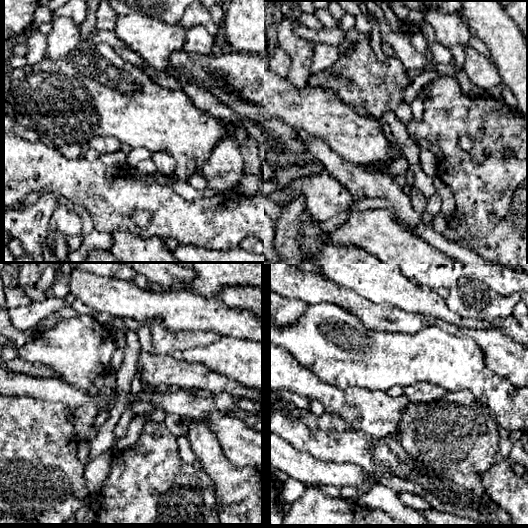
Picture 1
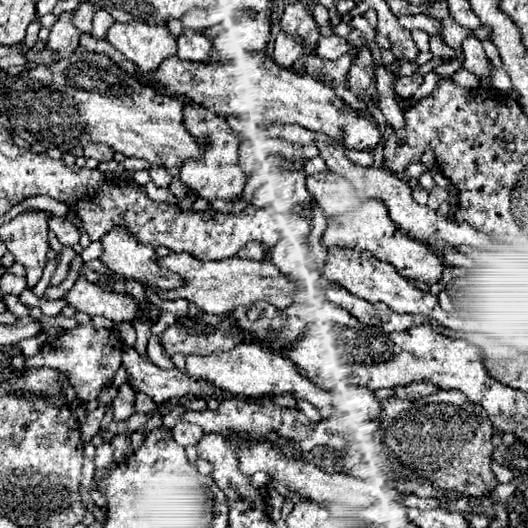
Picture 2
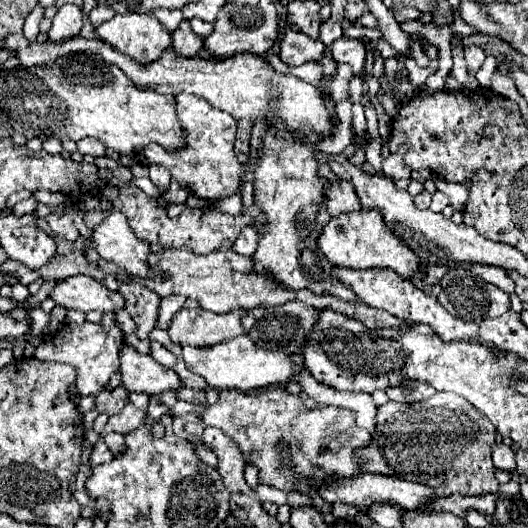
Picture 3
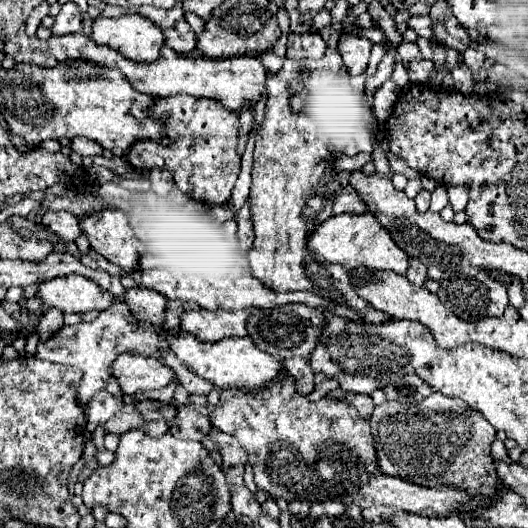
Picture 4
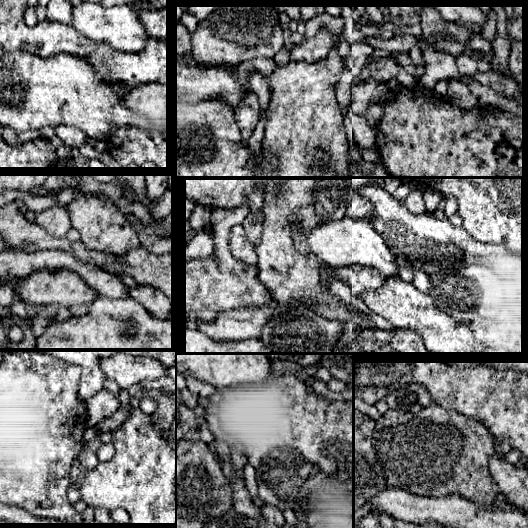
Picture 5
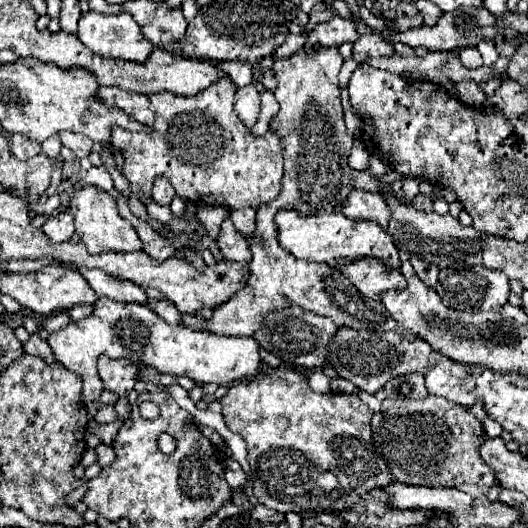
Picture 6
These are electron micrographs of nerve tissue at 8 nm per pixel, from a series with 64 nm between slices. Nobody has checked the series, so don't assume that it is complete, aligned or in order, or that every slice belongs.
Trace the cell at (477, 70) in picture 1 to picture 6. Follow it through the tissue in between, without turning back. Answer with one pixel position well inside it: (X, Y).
(471, 59)

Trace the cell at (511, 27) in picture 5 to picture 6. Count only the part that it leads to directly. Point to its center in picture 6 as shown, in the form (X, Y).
(456, 30)

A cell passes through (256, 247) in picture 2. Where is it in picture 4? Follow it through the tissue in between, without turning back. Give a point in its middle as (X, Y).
(244, 218)

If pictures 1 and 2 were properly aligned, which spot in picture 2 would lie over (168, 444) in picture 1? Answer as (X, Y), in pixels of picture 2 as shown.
(174, 454)

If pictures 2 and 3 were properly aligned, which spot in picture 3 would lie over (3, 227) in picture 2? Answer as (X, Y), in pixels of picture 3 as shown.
(1, 222)

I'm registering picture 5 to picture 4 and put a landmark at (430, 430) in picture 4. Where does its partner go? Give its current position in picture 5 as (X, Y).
(432, 440)

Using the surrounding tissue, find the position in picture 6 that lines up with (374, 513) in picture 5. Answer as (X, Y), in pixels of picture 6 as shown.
(372, 503)

